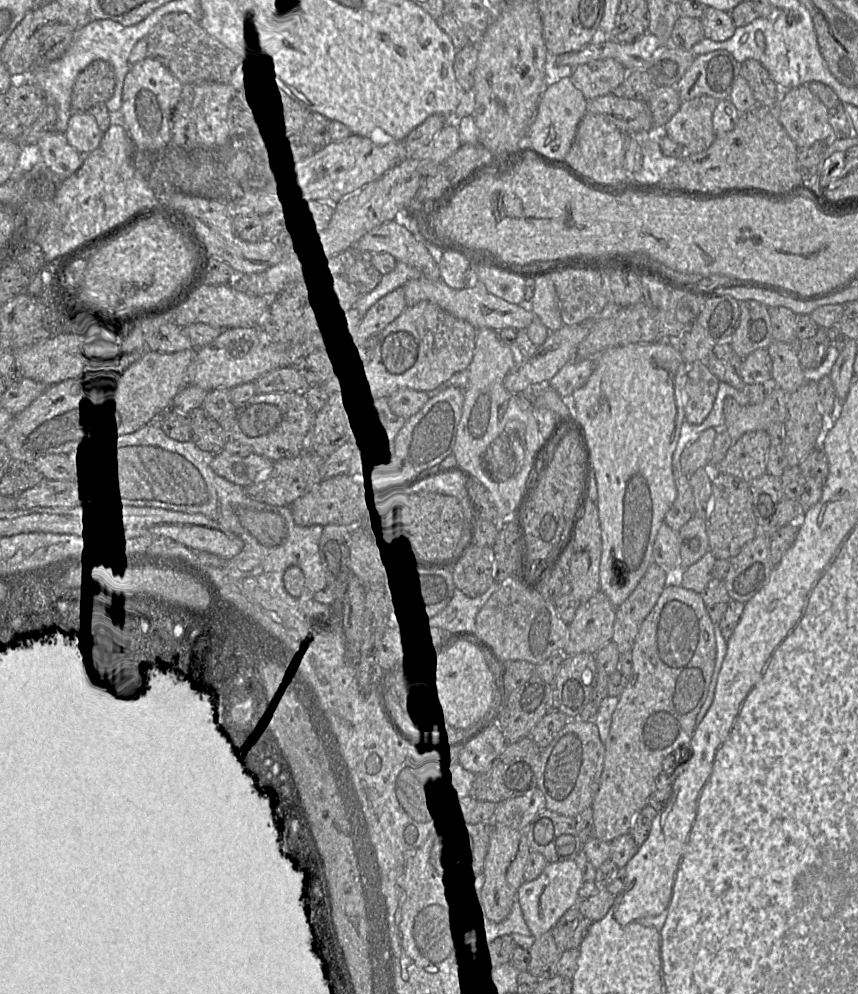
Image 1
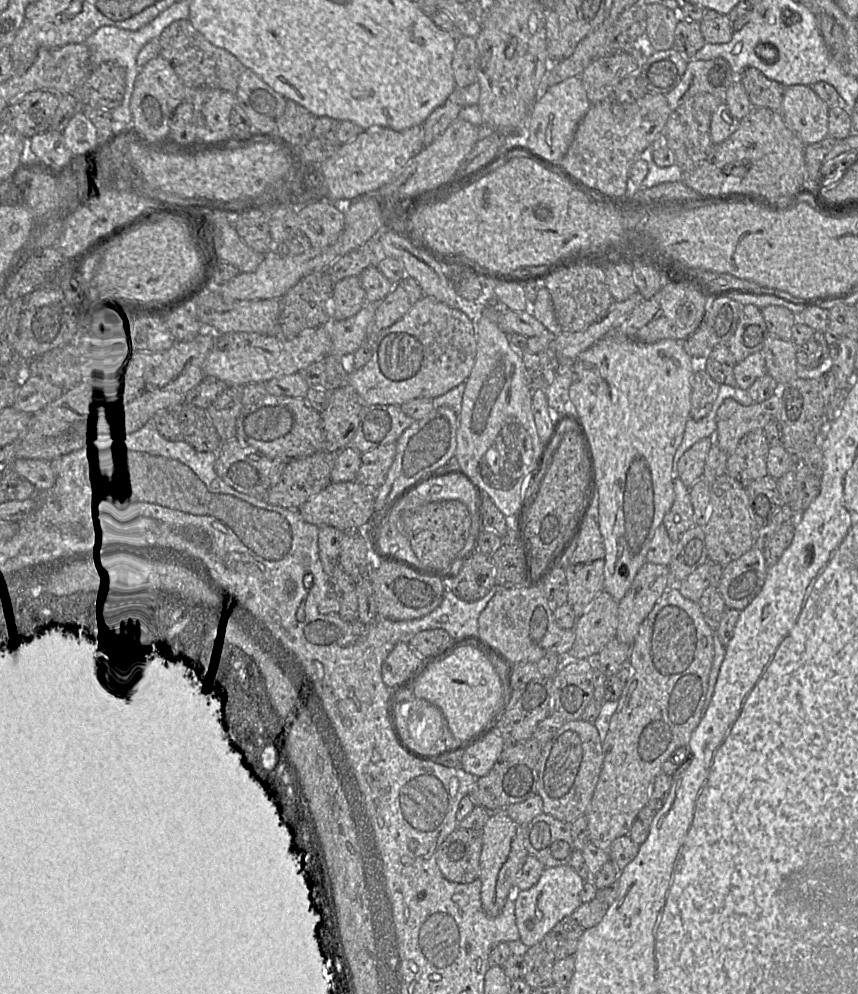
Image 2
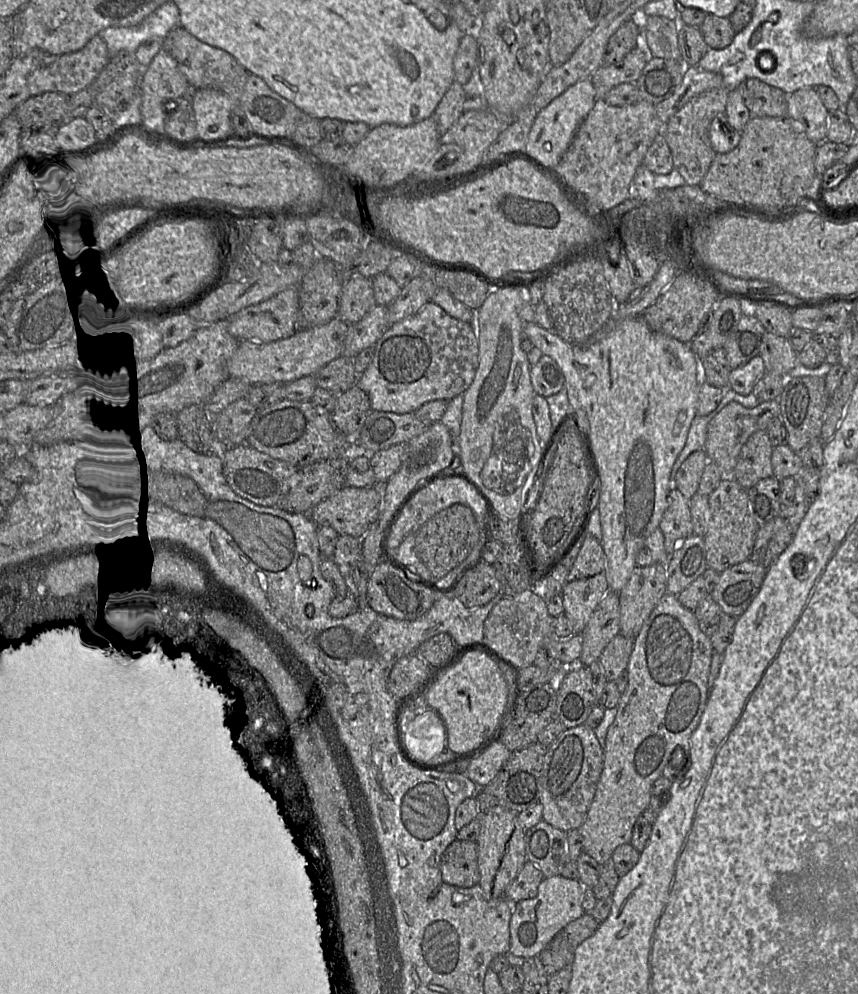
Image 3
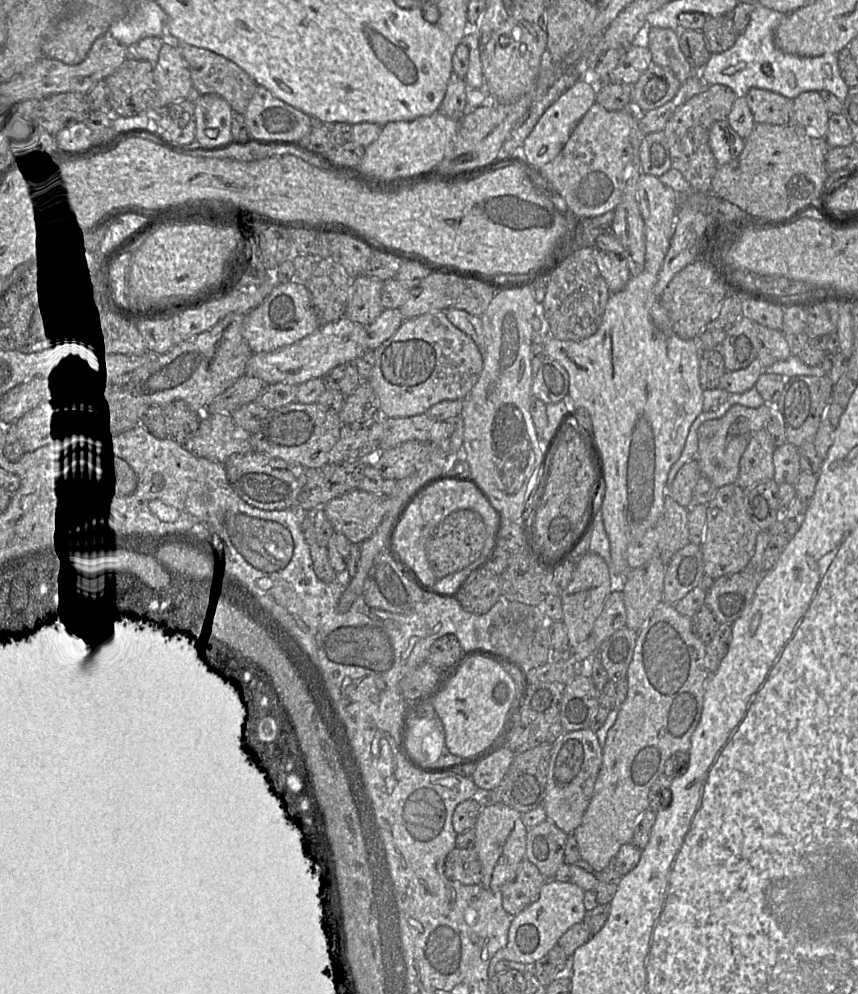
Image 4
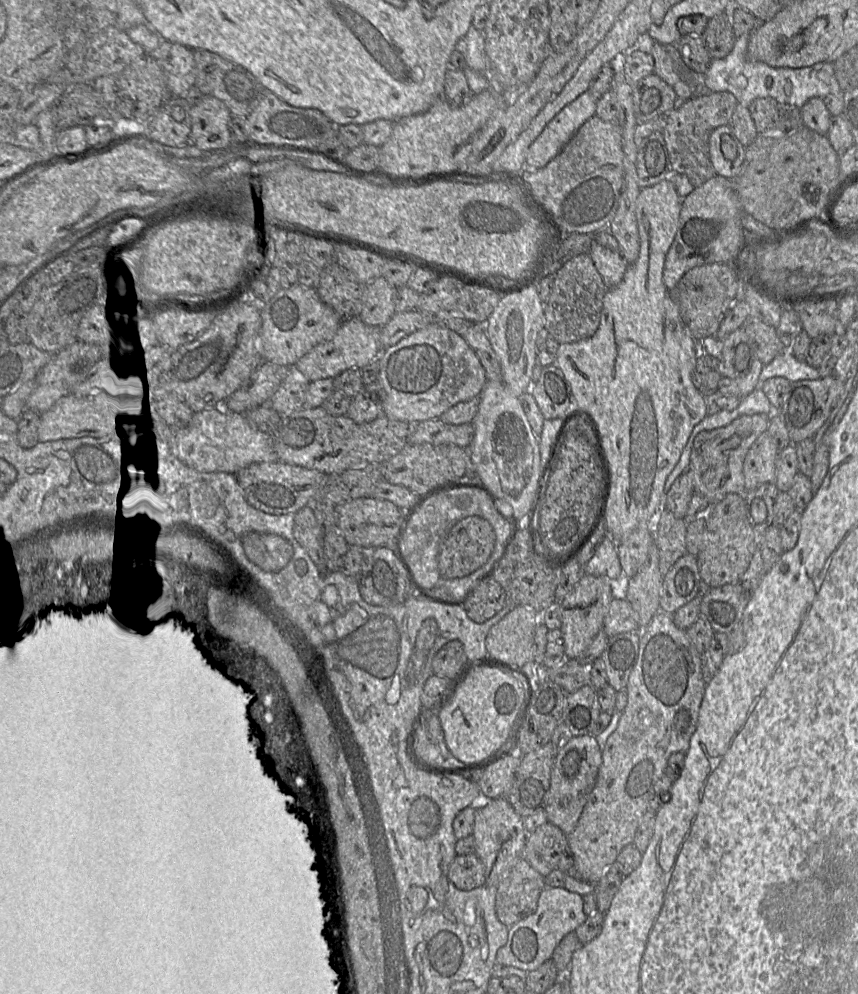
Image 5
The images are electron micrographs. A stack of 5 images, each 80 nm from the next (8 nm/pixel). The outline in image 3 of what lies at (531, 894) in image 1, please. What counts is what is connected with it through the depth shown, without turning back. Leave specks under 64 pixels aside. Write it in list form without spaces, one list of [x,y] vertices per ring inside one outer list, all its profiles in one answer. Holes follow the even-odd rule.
[[[561,875],[545,877],[536,897],[513,904],[509,953],[522,958],[538,956],[557,933],[564,931],[570,922],[585,913],[582,907],[584,889],[577,879],[567,879]]]

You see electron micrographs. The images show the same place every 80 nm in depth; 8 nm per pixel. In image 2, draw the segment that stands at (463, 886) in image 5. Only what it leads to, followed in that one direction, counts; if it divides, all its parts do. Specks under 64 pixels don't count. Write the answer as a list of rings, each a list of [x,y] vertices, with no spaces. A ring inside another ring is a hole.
[[[457,827],[441,844],[437,864],[443,876],[455,883],[479,879],[482,830]]]

